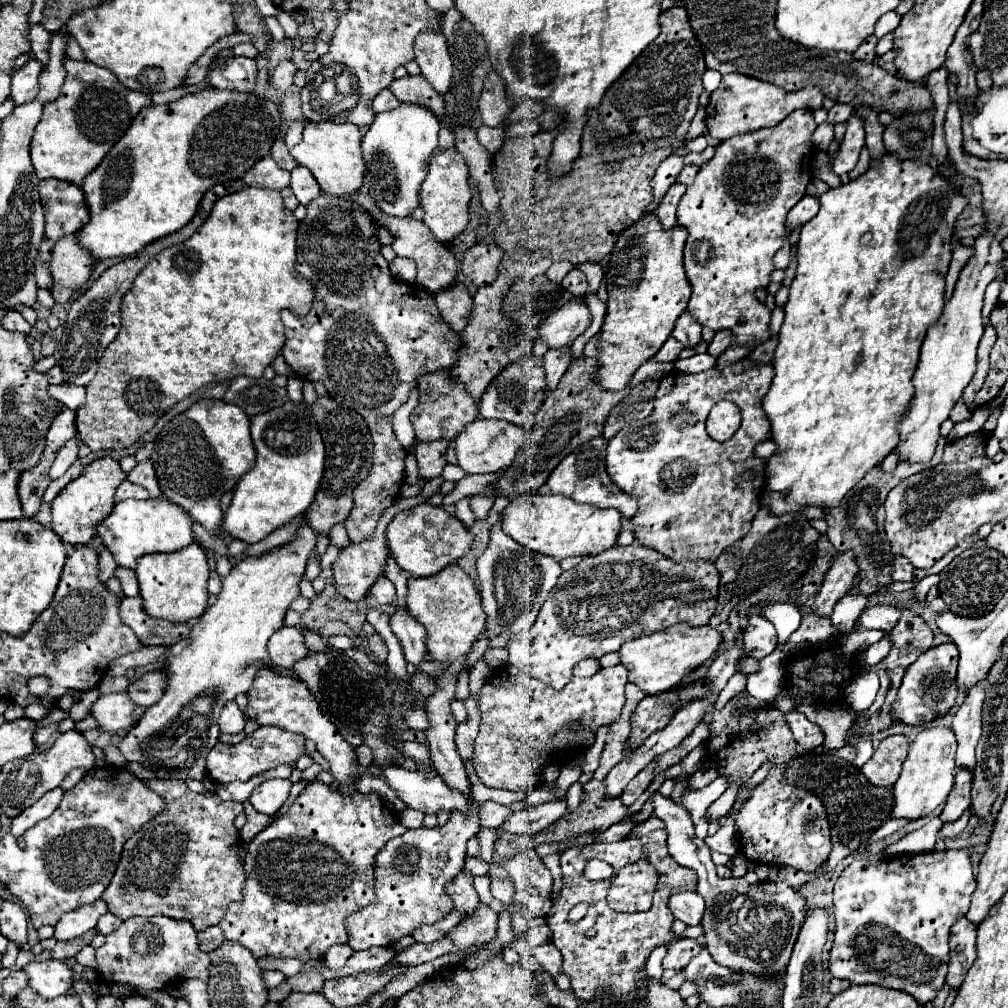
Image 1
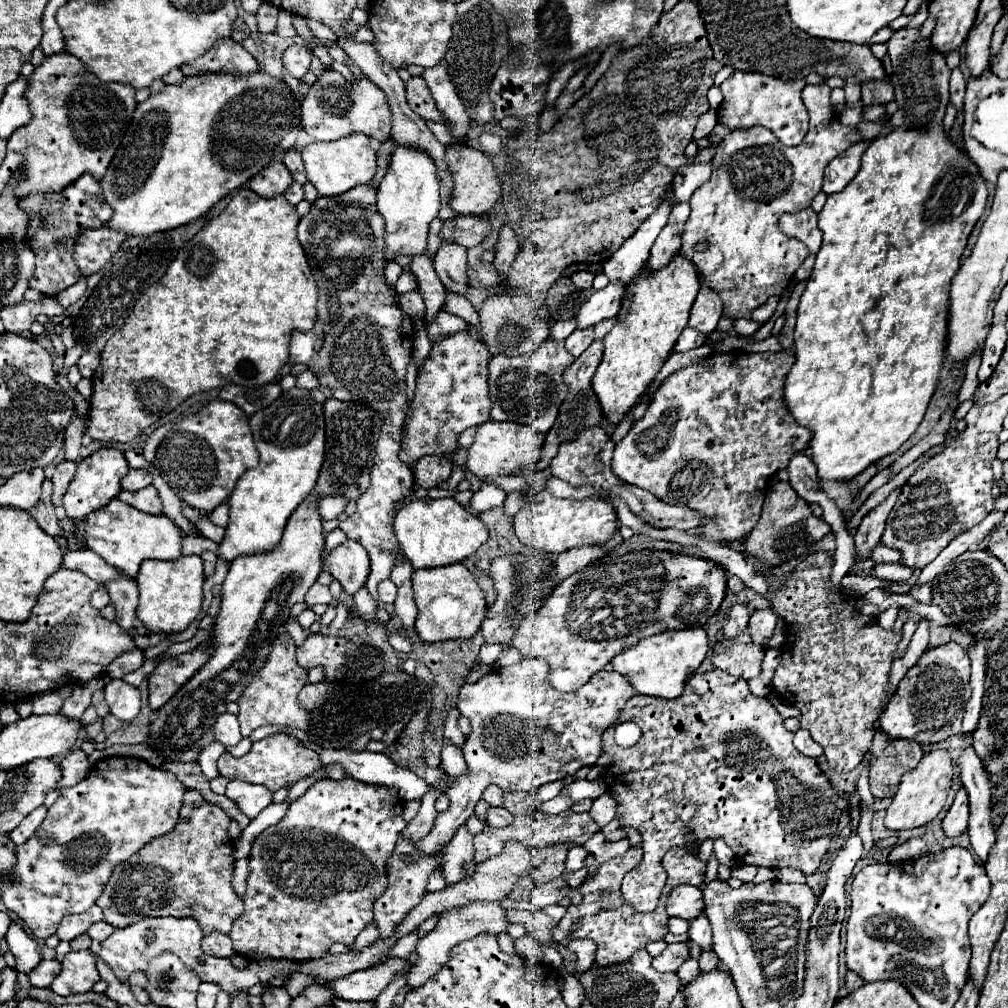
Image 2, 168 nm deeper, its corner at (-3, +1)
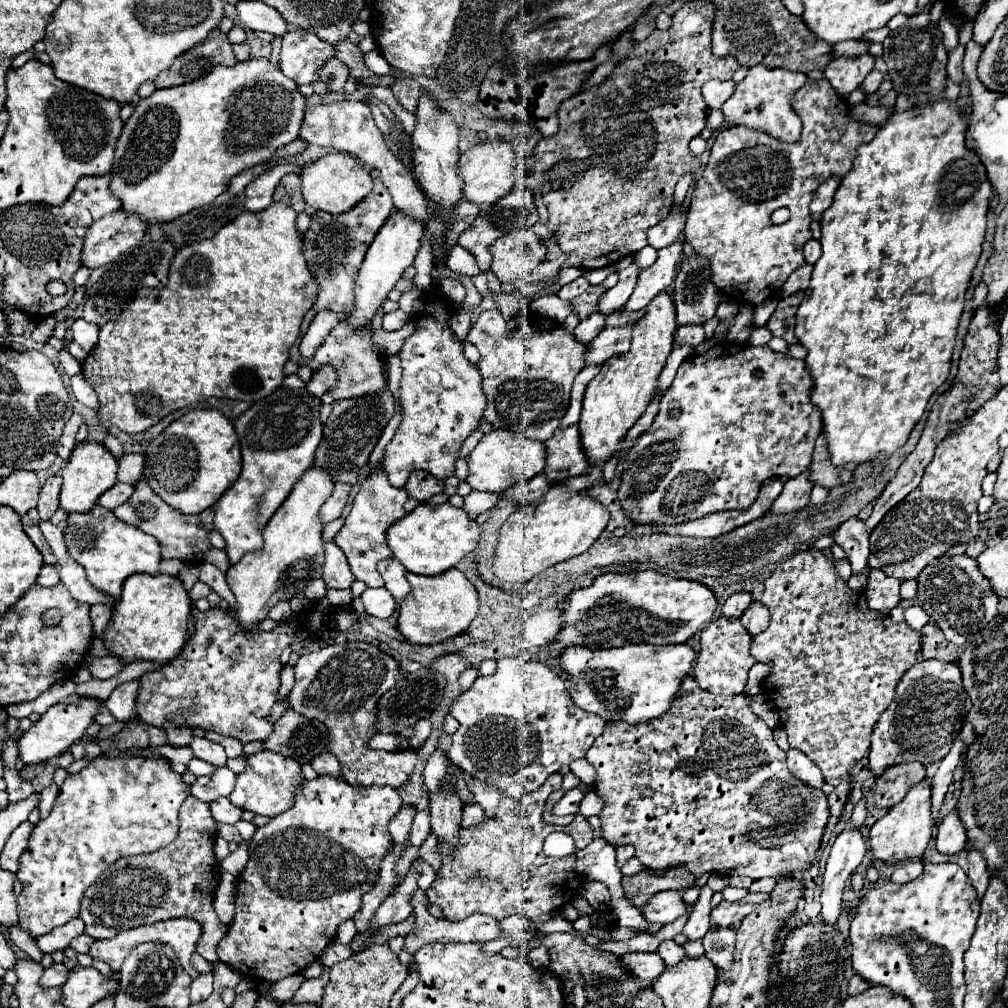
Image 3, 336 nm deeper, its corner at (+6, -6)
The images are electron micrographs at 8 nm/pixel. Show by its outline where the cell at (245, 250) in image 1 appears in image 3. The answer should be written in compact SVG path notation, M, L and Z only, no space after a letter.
M272 203L268 209L264 209L260 213L244 211L232 223L222 227L212 239L190 243L188 247L180 249L176 253L176 257L172 259L166 287L162 287L162 289L146 289L146 287L138 289L134 301L122 311L122 315L100 327L98 343L94 345L94 349L90 351L90 355L82 363L82 375L96 389L96 393L102 401L102 407L98 409L100 419L108 417L114 427L118 427L120 431L126 431L126 433L142 433L148 427L152 427L154 423L158 423L162 417L166 417L168 413L182 409L182 407L188 407L200 399L226 397L226 399L236 399L236 401L260 401L282 385L282 379L286 377L284 375L284 363L290 359L288 351L294 345L294 341L298 339L302 317L314 305L314 299L320 291L316 279L310 275L310 271L306 267L304 255L302 255L302 235L296 231L296 217L298 217L298 213L290 205L284 205L284 203Z

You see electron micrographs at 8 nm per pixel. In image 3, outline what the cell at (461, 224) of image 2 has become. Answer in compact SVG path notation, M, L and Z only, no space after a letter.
M518 185L518 189L510 191L498 203L494 203L490 207L482 207L476 221L460 235L460 245L476 257L478 267L486 273L490 269L490 255L488 255L490 243L494 243L498 237L502 237L510 231L516 231L522 227L532 227L536 221L538 221L538 211L536 211L536 203L534 203L534 193L532 193L532 189Z

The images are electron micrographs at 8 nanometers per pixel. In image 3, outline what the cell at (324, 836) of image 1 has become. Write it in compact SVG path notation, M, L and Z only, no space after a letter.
M328 775L302 783L292 807L270 819L268 825L258 827L250 839L250 859L236 887L236 915L228 935L218 945L220 961L238 969L244 977L270 983L302 973L314 963L334 939L338 925L354 917L362 905L362 895L378 879L380 861L392 849L386 827L400 807L402 799L392 787L352 787L344 779Z

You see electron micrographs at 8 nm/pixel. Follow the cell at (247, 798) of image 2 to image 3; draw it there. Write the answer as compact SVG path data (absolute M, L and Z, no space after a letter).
M218 797L214 803L210 803L210 813L212 813L212 817L214 817L218 823L234 825L236 821L240 821L242 809L240 809L240 807L234 807L228 797Z

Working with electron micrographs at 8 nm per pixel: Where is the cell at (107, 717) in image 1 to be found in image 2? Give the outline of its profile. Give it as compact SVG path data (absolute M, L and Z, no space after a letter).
M111 680L105 686L105 700L109 704L109 712L117 716L121 722L135 720L141 708L139 690L125 684L123 680Z

